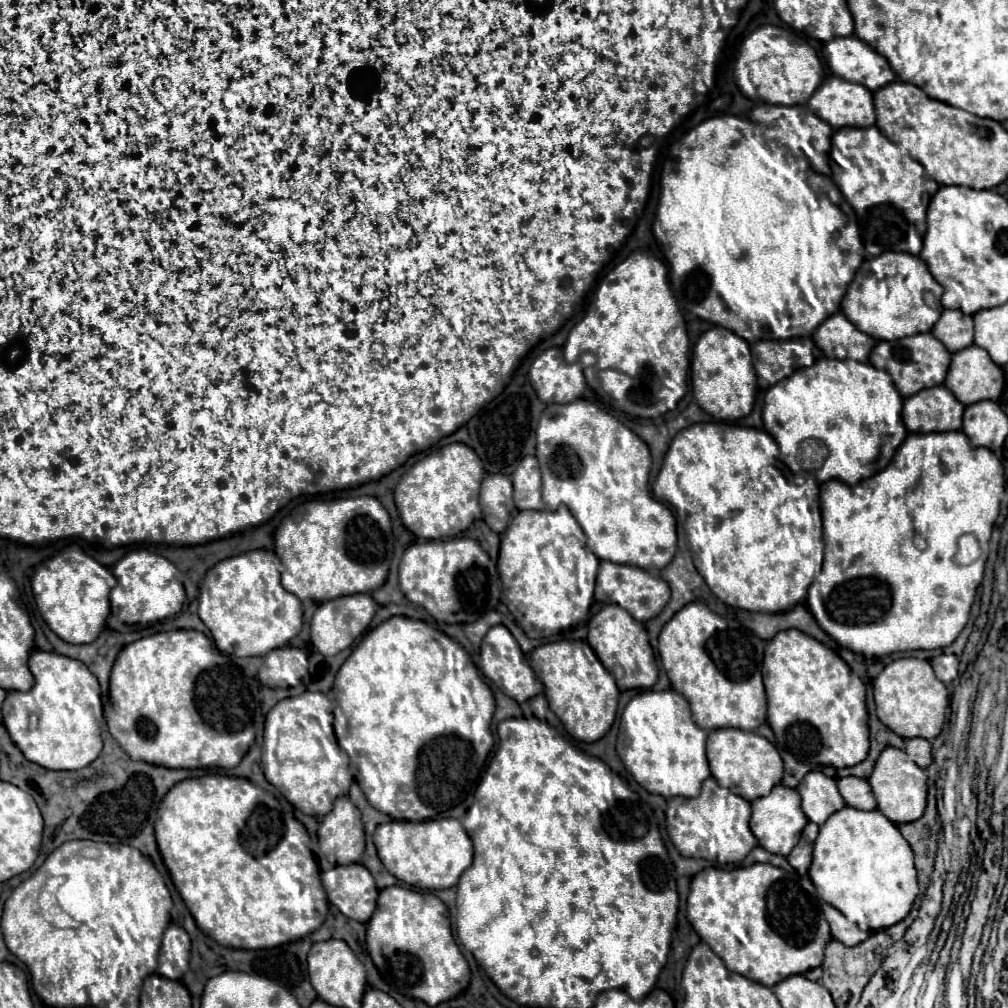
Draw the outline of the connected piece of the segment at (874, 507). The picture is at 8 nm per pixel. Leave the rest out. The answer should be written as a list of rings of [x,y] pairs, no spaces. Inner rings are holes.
[[[947,431],[947,433],[927,433],[927,435],[917,435],[911,433],[903,445],[897,449],[895,457],[891,463],[879,471],[877,475],[857,483],[857,485],[847,485],[843,481],[831,479],[821,483],[821,515],[823,515],[823,543],[825,543],[825,559],[823,559],[822,570],[819,577],[811,583],[807,594],[807,607],[821,625],[823,631],[827,631],[841,647],[847,647],[855,653],[861,653],[865,657],[885,657],[897,651],[909,651],[909,649],[939,649],[951,645],[957,635],[963,631],[965,623],[969,621],[969,611],[975,601],[977,587],[983,579],[983,569],[985,569],[985,559],[989,553],[989,539],[993,531],[993,523],[999,515],[999,505],[1001,505],[1001,493],[1005,489],[1005,477],[1003,477],[1003,465],[1001,461],[993,455],[990,449],[985,447],[973,447],[963,435],[963,431]],[[965,533],[973,533],[981,547],[983,547],[983,557],[979,557],[975,563],[961,567],[953,563],[953,557],[957,553],[957,539]]]

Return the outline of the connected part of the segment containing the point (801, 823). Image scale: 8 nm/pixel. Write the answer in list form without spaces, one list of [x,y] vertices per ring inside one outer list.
[[[779,783],[773,787],[773,791],[769,795],[755,799],[751,803],[751,807],[753,807],[751,831],[757,837],[759,845],[763,849],[767,849],[769,853],[789,855],[791,849],[799,843],[799,837],[801,837],[805,825],[809,823],[801,811],[801,807],[799,807],[799,793],[795,791],[795,788],[785,787]]]

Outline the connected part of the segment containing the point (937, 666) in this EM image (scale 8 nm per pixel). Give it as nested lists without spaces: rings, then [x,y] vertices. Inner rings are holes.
[[[937,655],[937,657],[933,657],[931,659],[931,665],[933,665],[933,669],[935,669],[935,675],[945,683],[945,685],[949,685],[959,673],[957,673],[957,669],[959,669],[959,661],[957,661],[957,657],[955,655]]]

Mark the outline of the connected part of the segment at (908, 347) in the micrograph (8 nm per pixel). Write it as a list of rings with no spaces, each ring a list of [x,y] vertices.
[[[919,333],[913,337],[903,337],[899,341],[879,341],[875,345],[875,351],[869,355],[869,363],[877,369],[885,369],[893,377],[897,391],[903,397],[911,397],[921,389],[943,385],[951,365],[951,353],[931,333]]]

